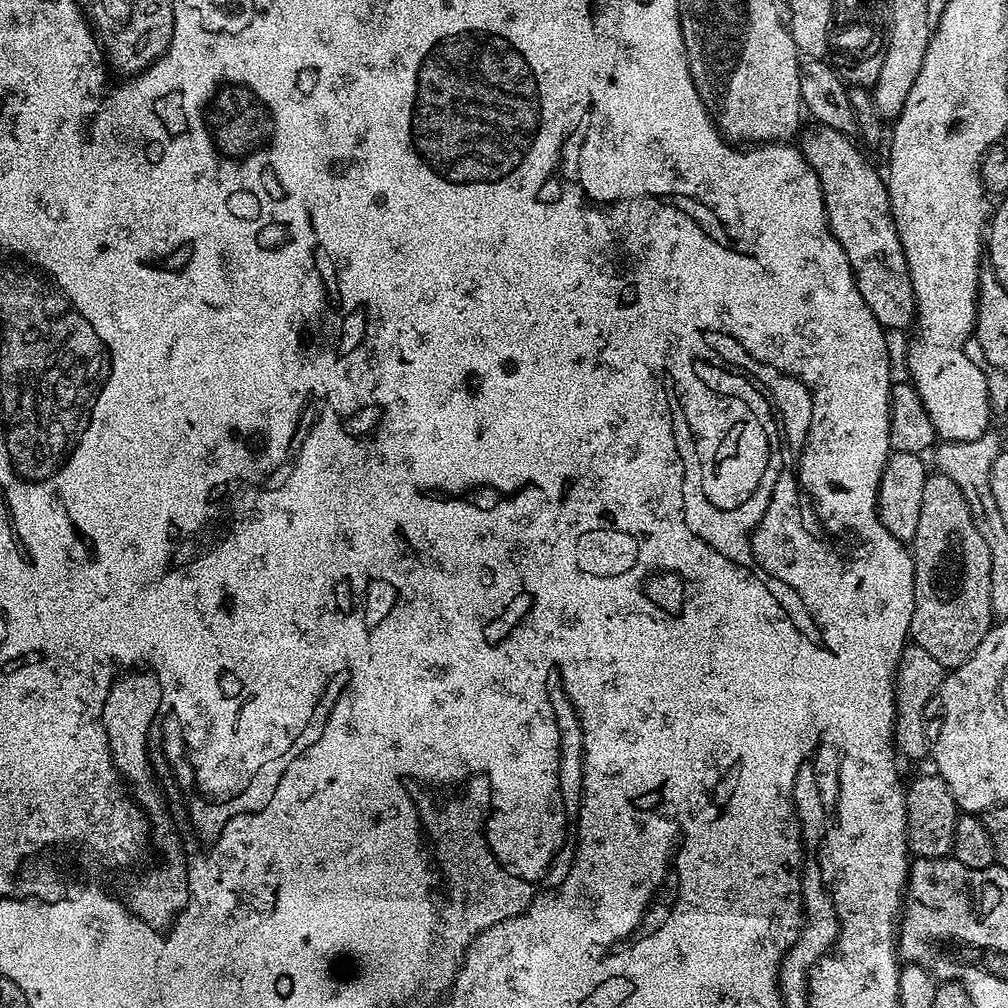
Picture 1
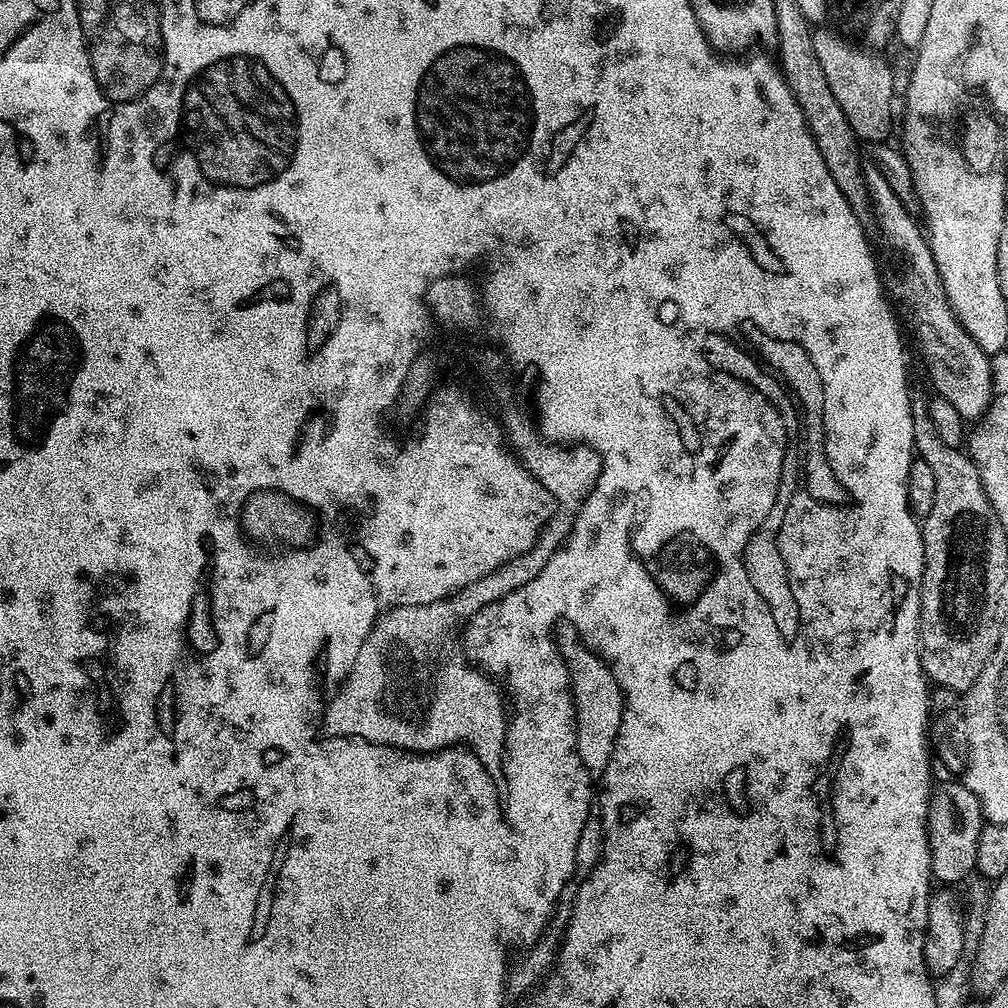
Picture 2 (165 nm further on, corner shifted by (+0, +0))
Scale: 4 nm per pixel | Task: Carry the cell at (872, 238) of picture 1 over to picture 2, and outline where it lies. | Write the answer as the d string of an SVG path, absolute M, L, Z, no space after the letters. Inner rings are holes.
M869 167L866 182L872 195L875 227L880 227L881 238L900 259L900 273L897 274L896 281L890 284L890 296L893 301L900 300L901 306L908 308L908 324L912 327L912 336L916 339L921 354L924 355L928 380L933 388L931 391L946 398L946 402L951 402L954 410L958 410L958 414L966 422L979 421L992 405L994 395L989 353L985 345L974 342L974 338L966 334L962 322L958 322L946 298L946 290L942 286L942 278L938 274L927 235L922 231L917 217L908 212L906 206L902 206L902 198L898 198L898 194L890 190L886 178L882 178L880 168Z

